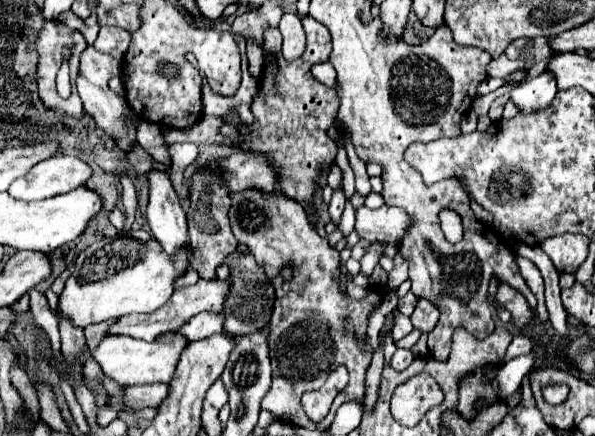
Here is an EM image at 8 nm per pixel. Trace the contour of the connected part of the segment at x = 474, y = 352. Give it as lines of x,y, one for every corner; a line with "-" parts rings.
498,323
496,329
494,329
494,333
488,335
486,339
476,339
474,335
470,335
464,328
458,327
452,336
453,344
448,361
446,361
446,363
434,363
432,367
418,367
418,371
432,375
432,377
438,381
438,385
442,387
444,397
448,397
448,401
452,401
452,409
456,409
456,401
458,401
458,381
460,381
460,377
462,377
464,373
468,373
468,371
472,371
472,369
484,365
484,363
490,363
492,367
498,365
498,361
504,357
504,351
506,351
508,345
510,345
510,339
512,339
512,333
510,333
508,327
502,325
502,323

